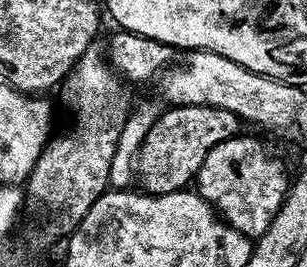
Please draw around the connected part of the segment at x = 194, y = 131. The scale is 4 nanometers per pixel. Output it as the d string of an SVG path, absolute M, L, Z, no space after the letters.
M174 105L166 108L147 131L135 158L135 181L144 192L167 195L186 188L196 178L203 159L219 143L238 136L243 122L231 111L210 105Z

